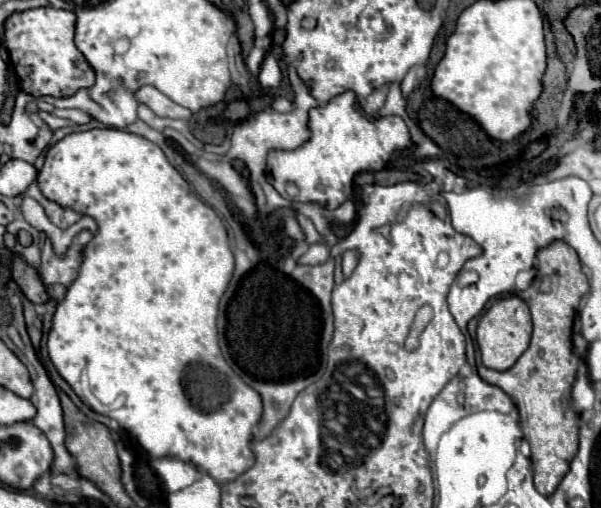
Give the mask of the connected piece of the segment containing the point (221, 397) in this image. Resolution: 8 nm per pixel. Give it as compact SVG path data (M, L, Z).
M99 127L63 137L59 143L55 143L47 151L45 163L43 163L43 169L39 171L37 181L47 199L53 199L59 205L67 205L77 213L89 215L99 225L97 235L91 239L91 243L85 249L85 259L81 263L79 277L67 287L67 293L63 301L57 303L57 309L53 315L47 349L55 369L71 385L71 389L77 393L77 397L85 405L89 405L97 413L113 417L125 431L129 431L135 437L135 441L151 457L183 459L185 463L191 463L199 467L199 471L211 475L219 485L235 481L243 471L251 469L255 463L255 455L251 451L251 439L253 439L253 427L259 423L259 417L261 417L261 399L253 387L247 387L247 383L243 383L243 379L239 379L239 375L231 371L231 367L225 363L219 349L217 307L223 291L227 289L227 283L233 275L233 265L235 265L233 253L229 247L229 237L221 219L209 205L205 205L199 197L195 197L195 193L191 193L187 181L167 161L165 153L155 143L139 135L131 135L127 128L117 130L111 127Z

